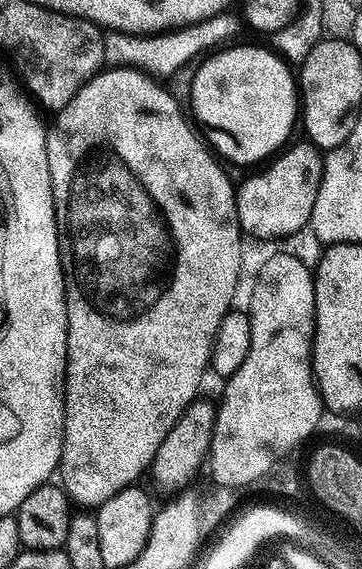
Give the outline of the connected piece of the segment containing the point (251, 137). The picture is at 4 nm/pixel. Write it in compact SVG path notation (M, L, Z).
M234 45L201 62L194 77L190 111L192 107L191 114L194 119L196 114L195 122L201 128L209 127L207 142L221 160L263 164L293 138L292 126L298 123L298 79L275 50L230 46Z

